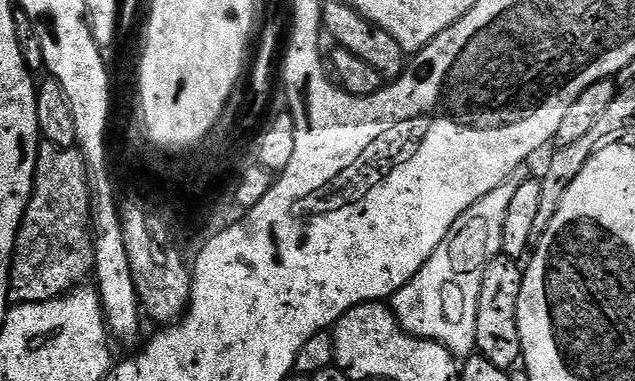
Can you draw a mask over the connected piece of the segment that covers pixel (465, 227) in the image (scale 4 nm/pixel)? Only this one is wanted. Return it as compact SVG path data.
M522 171L508 175L508 179L500 183L500 187L488 191L484 199L472 203L472 207L468 207L468 211L464 211L460 219L452 223L448 235L440 243L440 247L436 247L428 263L424 263L424 267L416 271L414 278L399 293L394 294L392 298L394 317L401 323L404 332L423 342L439 341L445 352L454 354L458 359L465 359L475 352L476 307L480 299L480 283L484 275L484 267L488 267L490 260L502 253L504 215L508 215L508 203L512 203L520 183L524 183L527 179L527 174Z

